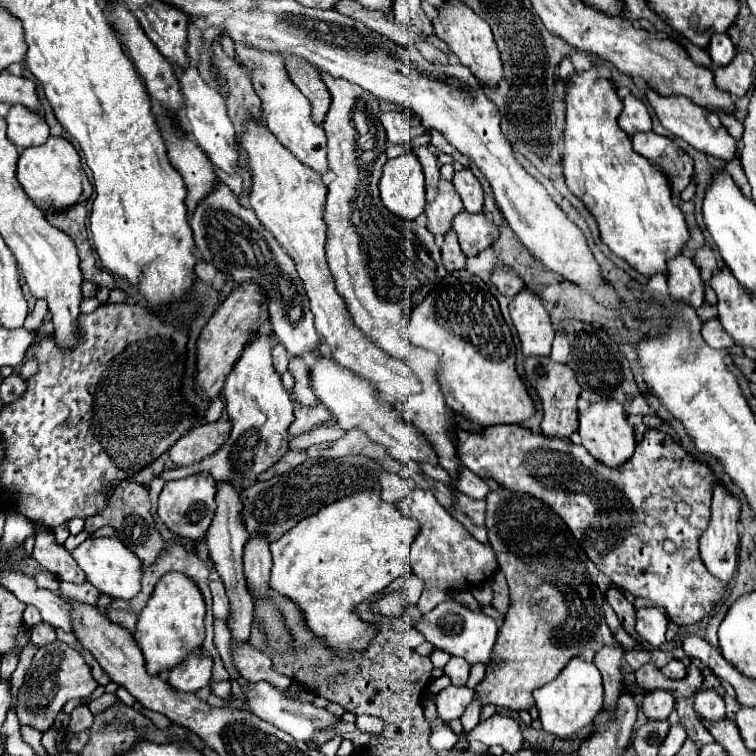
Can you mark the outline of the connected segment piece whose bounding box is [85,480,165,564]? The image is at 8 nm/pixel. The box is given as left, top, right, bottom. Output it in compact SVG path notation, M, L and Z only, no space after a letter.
M125 480L123 484L119 484L119 486L113 488L113 492L111 492L111 496L109 496L109 500L107 500L107 508L105 508L103 512L99 512L99 516L87 518L87 522L85 522L85 532L87 532L87 534L93 534L93 532L99 530L101 526L109 524L109 526L113 526L113 528L117 530L119 540L121 540L123 544L127 544L127 546L139 556L139 560L141 560L143 564L151 564L151 562L155 562L155 558L157 558L159 552L163 550L165 542L163 542L161 534L155 530L155 520L153 520L153 516L149 514L149 508L151 508L151 504L149 504L147 490L145 490L141 484L133 482L133 480Z

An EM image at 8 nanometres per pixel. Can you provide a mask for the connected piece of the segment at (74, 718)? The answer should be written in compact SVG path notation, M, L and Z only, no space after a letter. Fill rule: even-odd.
M78 706L70 714L68 729L74 734L85 732L93 724L93 721L94 716L88 706Z

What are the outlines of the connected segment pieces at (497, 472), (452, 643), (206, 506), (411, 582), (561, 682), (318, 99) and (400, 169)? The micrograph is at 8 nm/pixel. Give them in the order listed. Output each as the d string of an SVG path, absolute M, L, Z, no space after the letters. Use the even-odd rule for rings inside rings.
M517 424L489 426L479 434L457 428L457 458L479 478L493 478L511 492L529 494L545 502L567 524L575 540L583 544L589 560L609 576L613 584L629 590L633 596L663 606L673 624L681 628L697 624L715 608L715 604L711 604L711 600L715 600L715 580L711 580L711 574L703 568L699 558L699 538L711 520L715 476L707 464L693 460L667 434L647 430L635 454L625 464L611 468L571 440L545 440L545 436Z
M445 600L439 606L435 606L431 612L423 614L415 628L425 636L427 642L431 642L435 648L441 648L445 652L449 652L451 656L459 656L465 658L471 666L473 664L489 664L491 654L493 654L493 646L497 642L497 624L493 618L485 616L485 614L475 614L471 612L467 606L457 604L455 600Z
M199 472L191 474L181 480L171 480L165 484L163 492L159 494L159 518L163 524L177 536L195 542L197 548L207 544L207 528L215 516L217 504L215 504L215 494L217 494L217 482L209 472Z
M407 572L405 576L403 576L403 590L407 592L407 596L409 596L409 600L415 604L417 600L419 600L419 596L421 596L421 592L423 592L423 582L419 580L419 578L415 578L415 574L413 572Z
M575 658L567 664L561 676L557 676L549 684L535 690L535 702L537 702L539 720L543 724L543 730L559 736L561 740L571 740L579 730L593 726L595 716L603 710L601 674L595 668L595 664L587 664Z
M285 56L285 70L289 80L307 96L311 102L311 116L317 124L325 120L325 114L331 106L331 96L327 86L323 84L319 72L307 64L305 60L299 60L297 56Z
M413 152L387 160L379 182L385 208L405 220L417 220L425 208L425 178Z

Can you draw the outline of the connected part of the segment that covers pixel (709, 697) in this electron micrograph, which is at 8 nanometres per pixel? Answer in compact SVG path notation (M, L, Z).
M703 690L703 692L695 694L695 712L703 720L719 722L725 716L725 702L723 702L723 698L717 692Z

